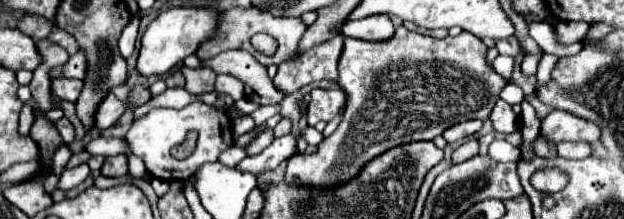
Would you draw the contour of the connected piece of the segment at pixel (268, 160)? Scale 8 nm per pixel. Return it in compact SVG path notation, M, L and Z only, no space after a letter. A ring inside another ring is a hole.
M285 135L285 137L275 139L263 153L259 153L255 157L245 157L237 165L237 169L239 171L249 171L249 173L253 173L257 177L257 175L261 175L265 171L277 169L277 165L281 161L285 161L287 157L291 157L291 153L297 153L297 143L295 143L295 137Z

